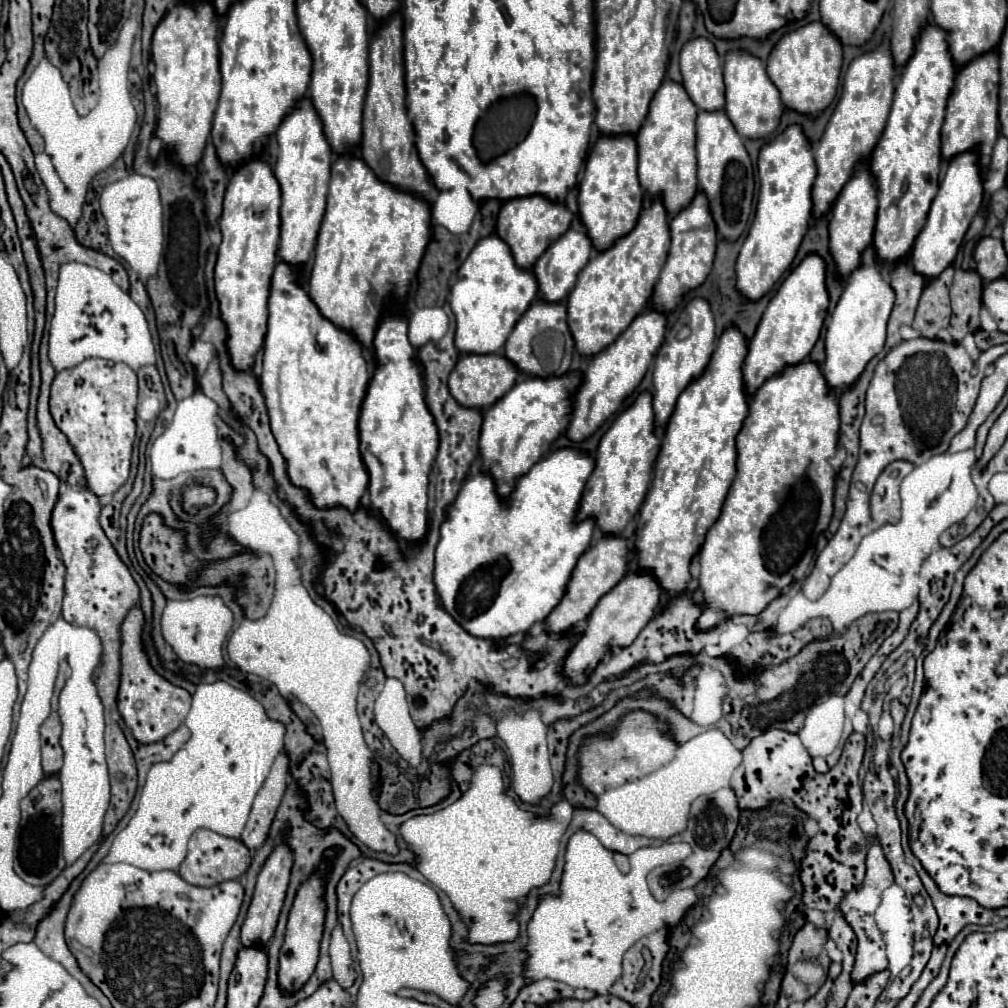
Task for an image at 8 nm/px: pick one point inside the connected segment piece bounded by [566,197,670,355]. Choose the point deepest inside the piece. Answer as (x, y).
(615, 286)

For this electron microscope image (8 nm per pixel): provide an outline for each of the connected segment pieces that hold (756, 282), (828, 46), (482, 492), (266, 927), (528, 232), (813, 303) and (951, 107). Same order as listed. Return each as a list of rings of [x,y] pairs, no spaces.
[[[790,125],[760,149],[758,175],[760,193],[754,223],[740,249],[736,275],[738,291],[748,299],[760,299],[790,267],[794,255],[806,235],[812,217],[812,185],[816,179],[816,163],[812,145],[802,125]]]
[[[812,21],[786,33],[768,55],[768,77],[778,87],[784,105],[800,113],[810,113],[812,117],[832,103],[838,89],[840,67],[842,43],[822,21]]]
[[[562,447],[562,449],[556,449],[552,453],[548,453],[546,457],[542,457],[536,465],[532,465],[532,469],[526,473],[526,475],[520,475],[516,481],[514,481],[514,489],[512,493],[502,499],[496,491],[496,483],[492,479],[490,473],[486,471],[480,471],[480,473],[474,473],[474,475],[466,475],[466,479],[462,481],[462,487],[456,495],[456,499],[446,507],[446,515],[444,515],[444,521],[440,525],[440,541],[436,545],[436,563],[434,563],[434,585],[438,589],[438,595],[440,595],[440,601],[444,605],[444,609],[468,631],[472,633],[474,637],[482,637],[482,639],[492,639],[492,641],[500,641],[500,639],[506,639],[506,637],[512,637],[520,631],[528,631],[536,621],[542,621],[548,617],[548,613],[560,603],[560,599],[564,597],[566,593],[566,585],[572,577],[572,571],[578,563],[578,557],[588,549],[590,541],[592,541],[592,535],[594,535],[594,527],[596,527],[596,519],[594,517],[588,517],[588,519],[582,519],[582,521],[576,521],[576,513],[580,509],[580,499],[582,499],[582,491],[584,491],[584,485],[590,477],[594,469],[594,457],[590,453],[584,453],[584,451],[578,451],[574,447]]]
[[[280,843],[274,847],[274,851],[266,859],[266,863],[258,875],[256,891],[254,891],[252,903],[248,907],[248,915],[244,919],[244,925],[242,925],[242,945],[266,943],[272,937],[274,925],[278,921],[278,913],[284,903],[284,895],[286,895],[286,887],[288,887],[288,879],[290,879],[290,869],[292,869],[292,849],[286,843]]]
[[[528,195],[528,197],[516,197],[508,199],[500,213],[498,213],[498,235],[506,237],[510,241],[510,249],[514,249],[514,257],[518,257],[518,265],[534,265],[534,261],[542,255],[542,249],[554,241],[554,237],[560,237],[566,233],[572,221],[572,211],[564,203],[556,203],[546,199],[544,195]]]
[[[810,253],[782,281],[782,285],[770,299],[760,319],[760,325],[750,341],[748,355],[744,361],[746,391],[754,393],[758,385],[762,385],[762,381],[766,381],[770,373],[778,373],[778,369],[782,369],[786,361],[802,361],[802,357],[808,357],[820,335],[826,313],[828,313],[826,261],[820,255]]]
[[[986,51],[958,69],[956,85],[950,93],[946,119],[942,125],[942,155],[948,161],[954,153],[970,149],[970,145],[982,145],[982,167],[990,163],[990,153],[998,137],[998,55]]]

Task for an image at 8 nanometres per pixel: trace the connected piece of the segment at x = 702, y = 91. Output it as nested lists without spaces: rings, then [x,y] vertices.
[[[692,37],[680,51],[682,85],[698,109],[724,109],[720,57],[706,37]]]

